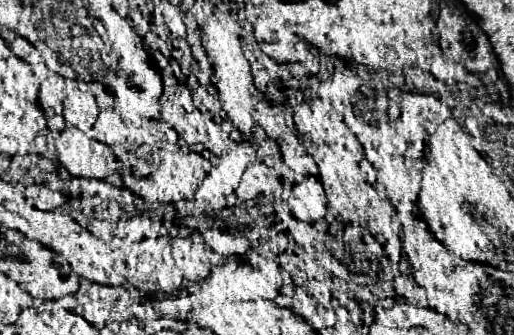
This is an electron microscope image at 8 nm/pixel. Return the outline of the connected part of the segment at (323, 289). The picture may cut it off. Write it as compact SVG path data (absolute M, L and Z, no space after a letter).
M308 281L304 287L302 287L318 305L328 305L330 299L332 299L332 289L328 283L322 283L322 281Z

